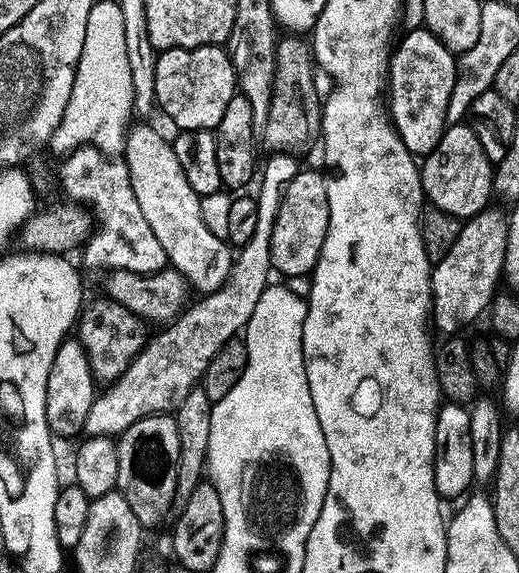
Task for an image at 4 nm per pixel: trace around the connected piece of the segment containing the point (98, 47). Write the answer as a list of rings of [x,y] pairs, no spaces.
[[[118,16],[107,26],[91,24],[84,36],[84,48],[80,52],[68,108],[64,108],[64,116],[50,137],[49,149],[62,156],[80,146],[92,145],[104,154],[121,155],[126,149],[126,135],[131,129],[133,114],[132,68],[128,68],[124,20]]]

